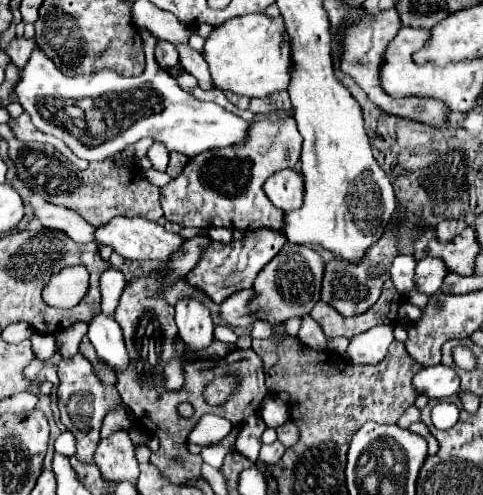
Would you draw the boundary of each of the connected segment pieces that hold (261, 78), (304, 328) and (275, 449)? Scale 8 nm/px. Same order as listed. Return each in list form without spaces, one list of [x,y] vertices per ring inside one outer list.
[[[264,13],[258,15],[244,15],[228,19],[226,23],[212,29],[212,33],[206,37],[202,57],[208,63],[212,87],[220,91],[232,91],[246,97],[268,97],[278,91],[286,91],[290,83],[290,43],[288,35],[284,33],[284,21],[280,17],[268,17]]]
[[[310,315],[302,317],[298,339],[312,349],[326,349],[326,335],[324,335],[322,327]]]
[[[280,441],[272,443],[272,445],[262,445],[262,451],[259,453],[259,460],[264,465],[274,465],[280,461],[286,451],[286,447],[280,445]]]

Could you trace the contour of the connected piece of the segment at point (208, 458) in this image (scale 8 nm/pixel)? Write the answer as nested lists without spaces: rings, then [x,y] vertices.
[[[232,429],[232,433],[230,433],[226,439],[222,439],[222,441],[218,441],[218,443],[214,443],[214,445],[202,449],[204,463],[208,463],[208,465],[220,469],[220,467],[222,467],[222,461],[224,461],[224,457],[226,457],[226,453],[228,453],[228,449],[234,447],[236,437],[238,437],[238,431]]]

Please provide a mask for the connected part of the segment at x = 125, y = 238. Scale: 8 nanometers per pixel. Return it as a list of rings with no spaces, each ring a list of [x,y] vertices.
[[[114,217],[106,225],[102,225],[94,231],[94,241],[98,243],[98,247],[104,247],[104,245],[112,247],[118,255],[122,255],[126,259],[164,261],[164,259],[168,259],[168,255],[172,255],[172,251],[176,251],[176,247],[180,247],[180,243],[184,239],[176,233],[166,231],[162,225],[140,219],[140,217]]]

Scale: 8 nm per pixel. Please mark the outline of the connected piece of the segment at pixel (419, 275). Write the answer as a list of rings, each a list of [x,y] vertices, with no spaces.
[[[422,259],[416,265],[416,275],[414,275],[414,285],[418,287],[420,293],[432,295],[440,289],[442,279],[448,271],[444,271],[444,263],[440,263],[440,259]]]

